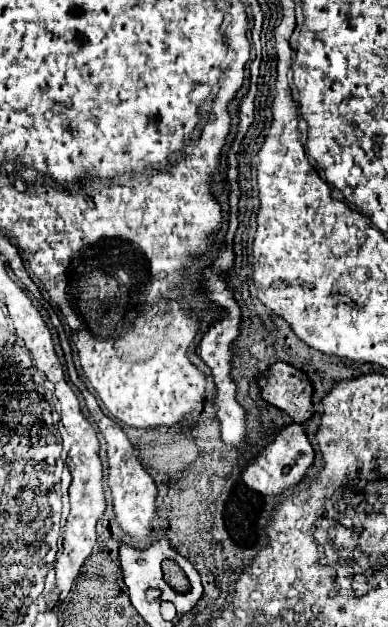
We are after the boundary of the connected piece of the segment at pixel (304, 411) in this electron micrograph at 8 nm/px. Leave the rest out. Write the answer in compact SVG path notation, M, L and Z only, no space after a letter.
M277 362L267 372L269 380L267 382L259 380L263 388L263 398L273 406L281 408L283 412L287 412L293 418L293 422L297 424L307 422L315 414L311 400L315 388L307 374L285 362Z

